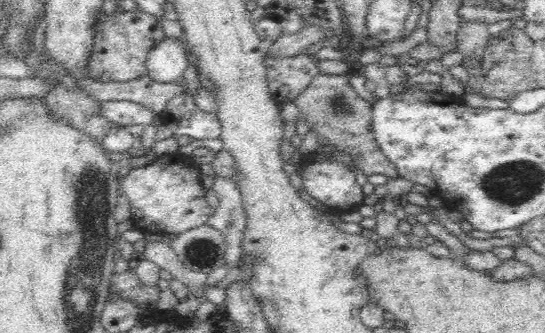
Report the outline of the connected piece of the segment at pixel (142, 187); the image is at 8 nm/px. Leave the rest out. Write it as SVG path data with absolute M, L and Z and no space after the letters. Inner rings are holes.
M178 152L139 168L125 169L120 176L121 194L131 204L131 219L141 232L175 236L204 226L214 214L205 199L201 172L194 160Z

